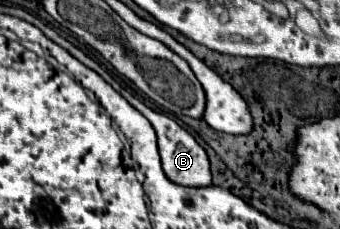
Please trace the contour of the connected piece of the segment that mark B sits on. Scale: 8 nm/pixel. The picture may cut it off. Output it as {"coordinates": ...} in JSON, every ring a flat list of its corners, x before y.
{"coordinates":[[135,103,135,107,149,119,149,123,153,125,153,129,157,133,161,167,163,167,163,173,167,175,167,179,173,181,173,183,179,183,179,185,187,185,187,187,207,187,207,185,211,185,209,159,207,159,207,153,203,151,203,147,169,115,151,111,149,107,145,107,141,103]]}

